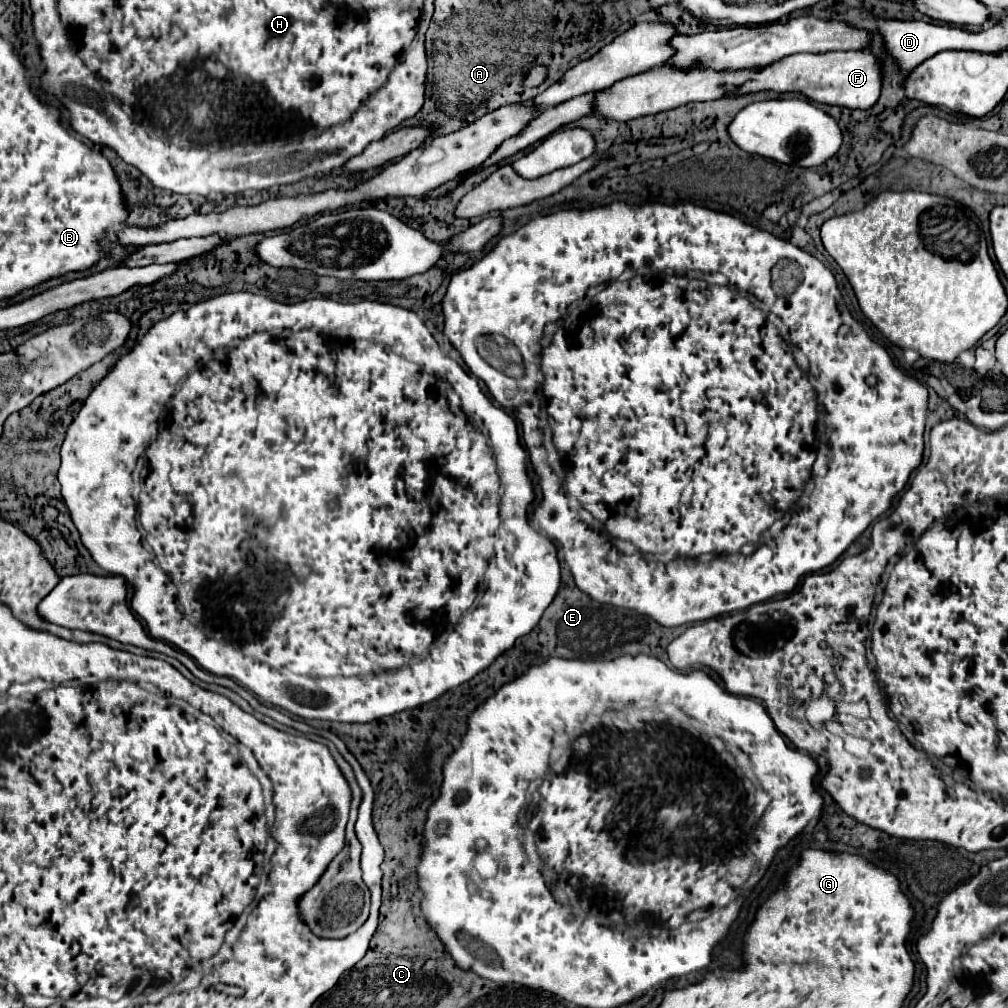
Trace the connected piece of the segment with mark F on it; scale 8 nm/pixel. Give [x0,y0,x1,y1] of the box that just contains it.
[728,51,880,109]

